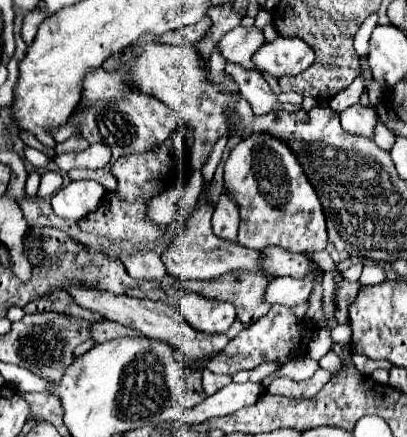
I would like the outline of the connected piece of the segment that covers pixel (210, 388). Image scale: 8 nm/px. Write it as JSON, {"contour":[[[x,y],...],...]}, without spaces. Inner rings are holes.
{"contour":[[[204,368],[202,371],[202,387],[207,397],[213,395],[219,389],[231,382],[232,377],[227,374],[218,375],[212,373],[207,368]]]}

